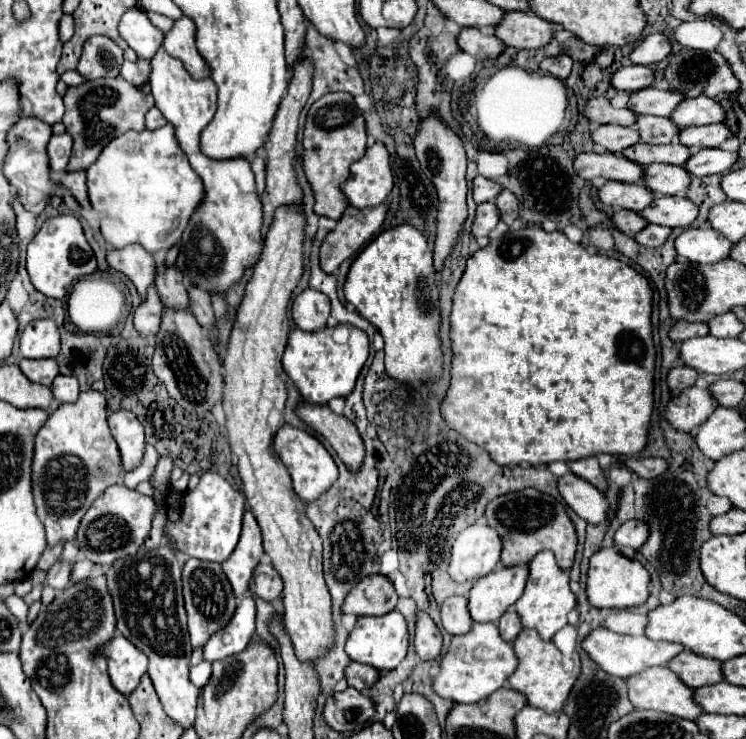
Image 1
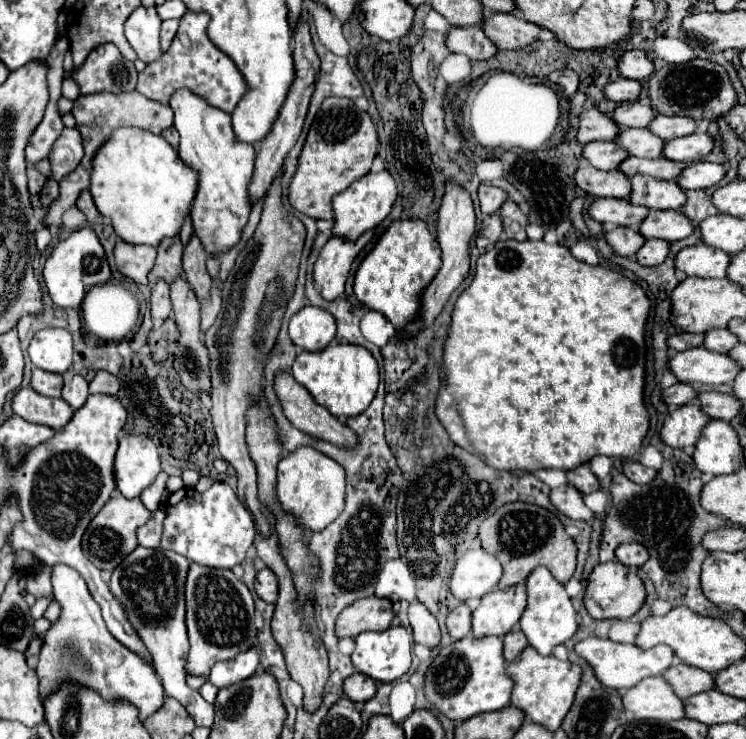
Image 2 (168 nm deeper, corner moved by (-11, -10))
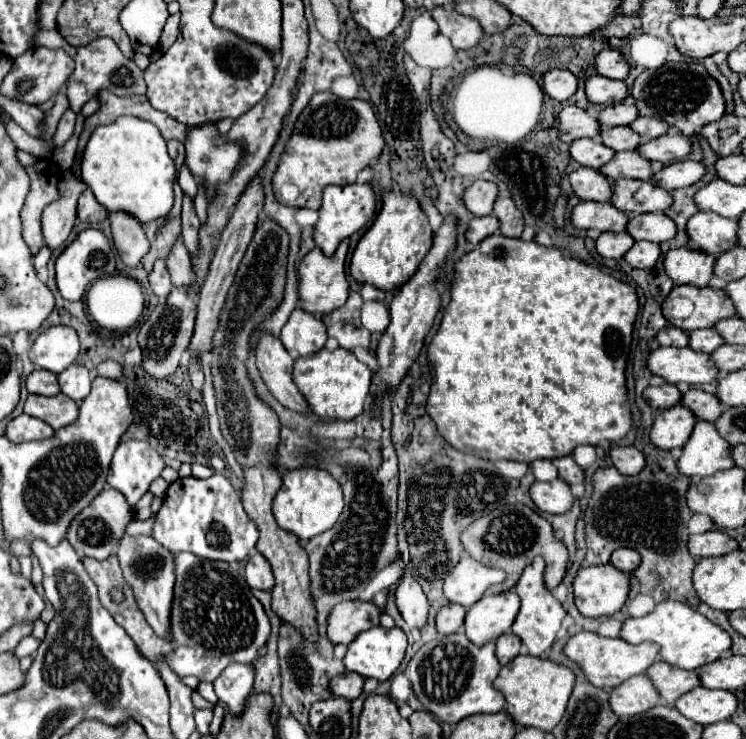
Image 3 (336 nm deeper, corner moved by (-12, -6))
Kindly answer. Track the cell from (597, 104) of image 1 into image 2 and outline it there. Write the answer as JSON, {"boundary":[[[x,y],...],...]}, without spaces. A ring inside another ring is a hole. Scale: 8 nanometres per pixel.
{"boundary":[[[591,108],[579,116],[577,140],[581,144],[595,142],[595,140],[615,140],[619,132],[621,128],[617,126],[617,122],[597,108]]]}

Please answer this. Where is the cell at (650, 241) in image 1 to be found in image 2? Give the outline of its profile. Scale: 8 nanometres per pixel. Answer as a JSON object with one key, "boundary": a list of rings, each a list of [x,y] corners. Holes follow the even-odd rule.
{"boundary":[[[649,238],[643,248],[637,252],[637,262],[643,266],[657,266],[661,264],[667,254],[669,254],[669,242],[661,240],[661,238]]]}

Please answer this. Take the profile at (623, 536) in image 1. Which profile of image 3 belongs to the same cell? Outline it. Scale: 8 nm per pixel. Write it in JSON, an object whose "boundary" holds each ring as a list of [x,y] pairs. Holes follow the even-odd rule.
{"boundary":[[[618,548],[616,552],[612,552],[610,562],[612,562],[618,570],[622,570],[624,574],[632,574],[632,572],[638,568],[638,564],[640,564],[640,554],[636,554],[636,552],[630,550],[630,548]]]}

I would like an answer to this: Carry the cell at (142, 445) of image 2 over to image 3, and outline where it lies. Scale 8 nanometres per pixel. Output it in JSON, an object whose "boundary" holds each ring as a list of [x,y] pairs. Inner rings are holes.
{"boundary":[[[142,440],[120,442],[110,462],[108,484],[122,492],[130,506],[134,506],[164,470],[160,454]]]}

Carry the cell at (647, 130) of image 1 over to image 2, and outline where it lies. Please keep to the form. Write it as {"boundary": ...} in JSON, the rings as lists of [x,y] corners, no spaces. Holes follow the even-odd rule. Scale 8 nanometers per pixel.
{"boundary":[[[625,128],[615,142],[627,148],[629,156],[639,158],[661,158],[665,148],[665,140],[655,136],[649,128]]]}

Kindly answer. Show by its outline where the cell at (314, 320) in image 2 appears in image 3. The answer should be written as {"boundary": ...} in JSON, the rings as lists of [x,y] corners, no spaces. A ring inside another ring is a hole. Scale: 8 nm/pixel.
{"boundary":[[[296,308],[280,332],[280,340],[286,350],[296,350],[300,356],[316,354],[326,344],[326,332],[322,320]]]}

